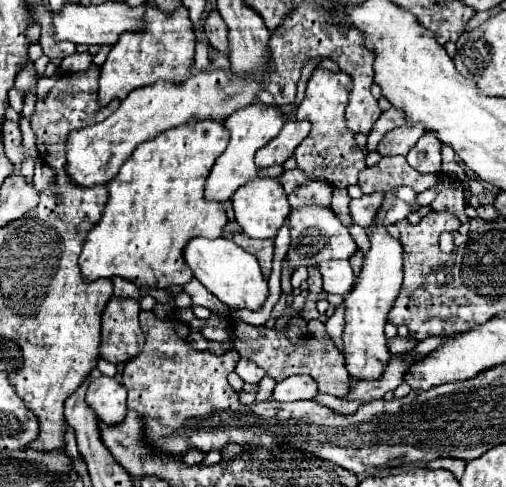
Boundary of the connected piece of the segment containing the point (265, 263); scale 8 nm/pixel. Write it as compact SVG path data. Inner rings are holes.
M243 231L233 233L233 243L237 243L239 247L247 249L249 253L253 253L259 259L259 265L263 269L265 279L269 279L271 275L271 263L273 263L273 249L275 249L275 241L273 239L265 239L265 241L255 241L251 237L247 237Z

